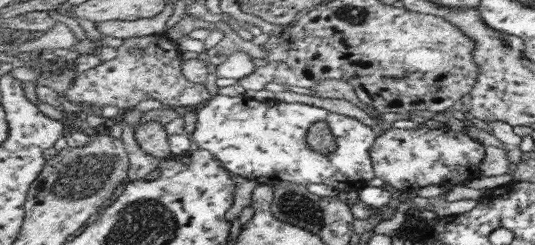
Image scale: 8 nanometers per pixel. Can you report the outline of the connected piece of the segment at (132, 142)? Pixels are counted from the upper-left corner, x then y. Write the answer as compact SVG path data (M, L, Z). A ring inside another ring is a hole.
M122 124L122 141L127 145L129 157L131 161L131 168L129 169L128 181L136 181L137 179L144 179L146 175L150 175L154 169L159 169L161 160L149 154L142 149L135 136L134 124Z

